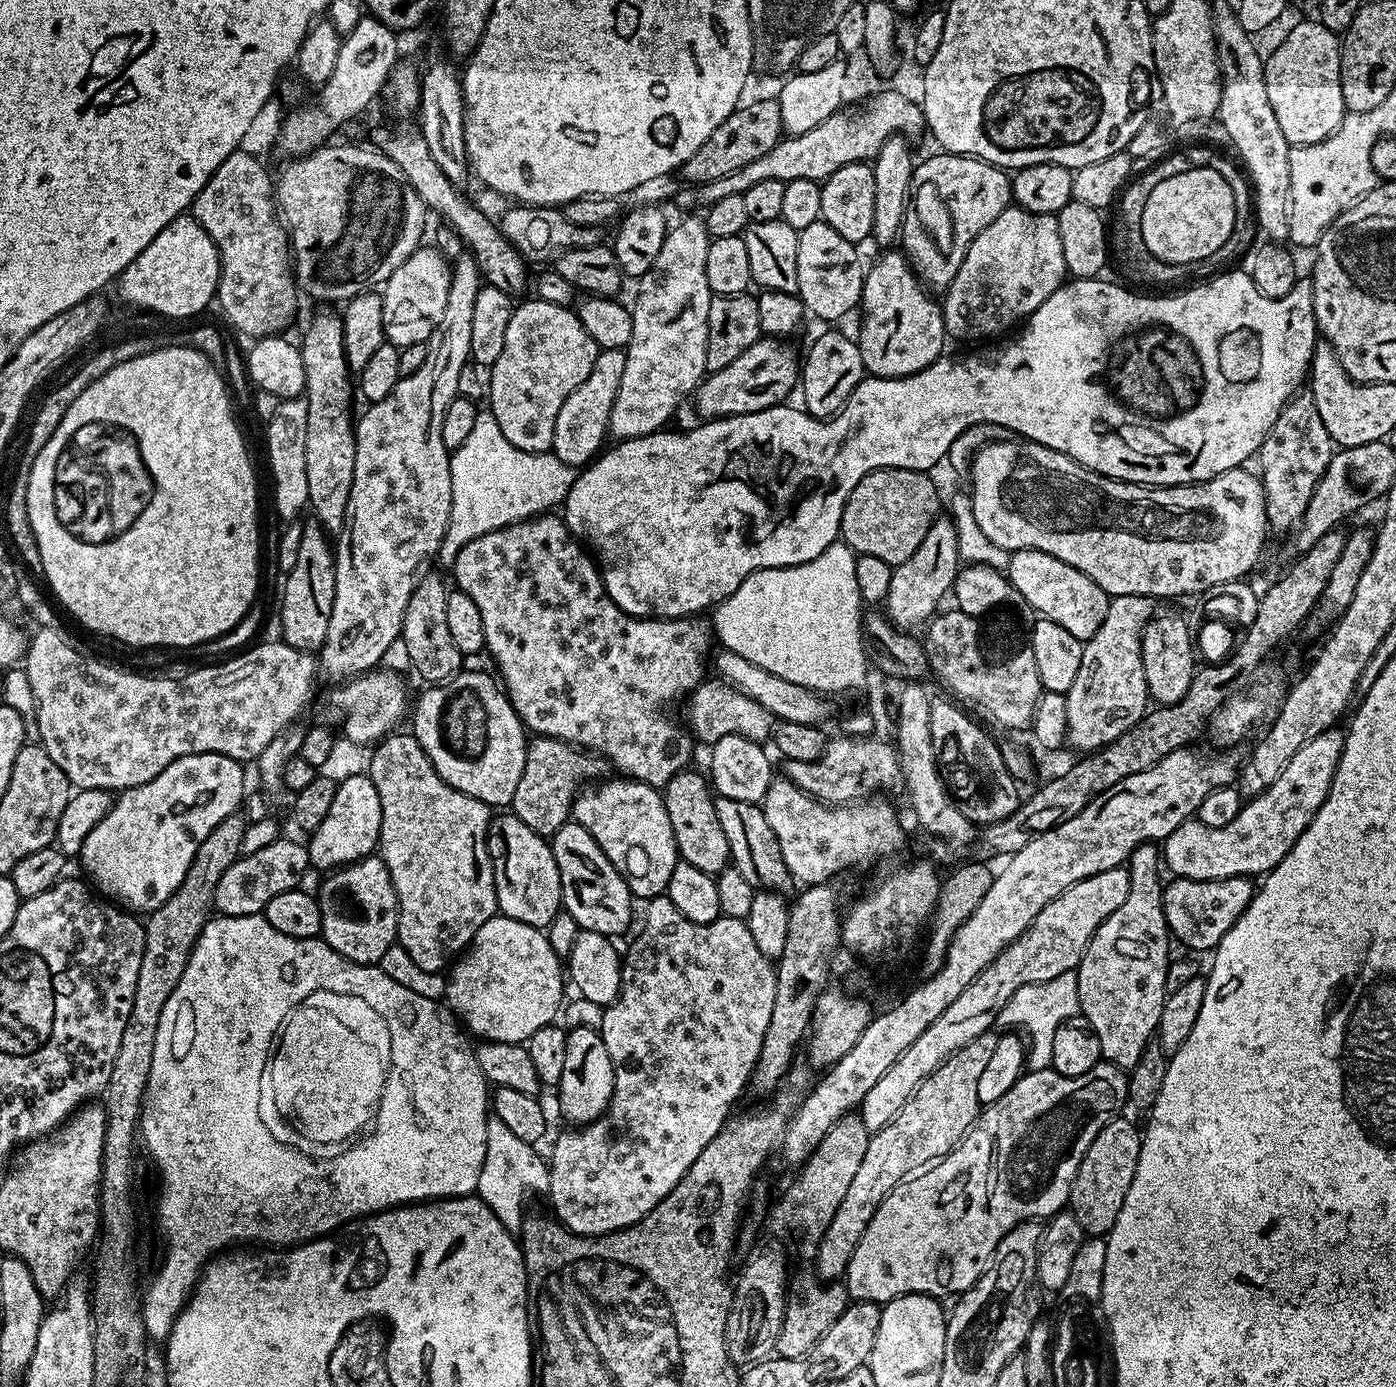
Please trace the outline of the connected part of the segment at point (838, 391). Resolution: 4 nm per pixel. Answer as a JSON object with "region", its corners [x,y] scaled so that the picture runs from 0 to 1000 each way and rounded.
{"region":[[[605,239],[589,240],[588,242],[580,249],[579,257],[575,257],[574,260],[574,273],[572,275],[572,280],[574,283],[576,282],[576,289],[574,289],[576,296],[581,298],[581,300],[587,300],[588,301],[595,301],[598,300],[609,287],[610,282],[615,278],[617,274],[620,273],[620,271],[620,269],[615,247],[614,247],[611,243],[610,245]]]}

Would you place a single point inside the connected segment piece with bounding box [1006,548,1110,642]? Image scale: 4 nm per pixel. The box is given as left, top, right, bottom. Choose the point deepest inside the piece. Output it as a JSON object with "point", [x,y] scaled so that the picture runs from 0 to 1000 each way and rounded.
{"point":[758,428]}

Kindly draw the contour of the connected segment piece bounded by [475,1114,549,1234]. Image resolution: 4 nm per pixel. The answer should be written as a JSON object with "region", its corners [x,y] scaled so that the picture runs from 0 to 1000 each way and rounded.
{"region":[[[355,803],[350,804],[348,812],[348,838],[345,838],[345,846],[342,846],[342,855],[340,862],[354,872],[357,881],[362,884],[364,888],[372,889],[372,885],[375,882],[377,872],[375,867],[378,865],[380,859],[392,860],[393,858],[393,840],[393,837],[390,836],[384,831],[382,826],[374,823]]]}

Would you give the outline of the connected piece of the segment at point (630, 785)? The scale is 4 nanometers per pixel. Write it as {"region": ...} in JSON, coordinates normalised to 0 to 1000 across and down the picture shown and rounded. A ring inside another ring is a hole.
{"region":[[[431,562],[416,567],[410,580],[410,588],[431,610],[431,616],[446,629],[453,647],[463,650],[479,642],[480,630],[486,621],[483,596],[480,596],[480,587],[477,587],[476,575],[471,569],[459,562],[441,562],[444,562]]]}

